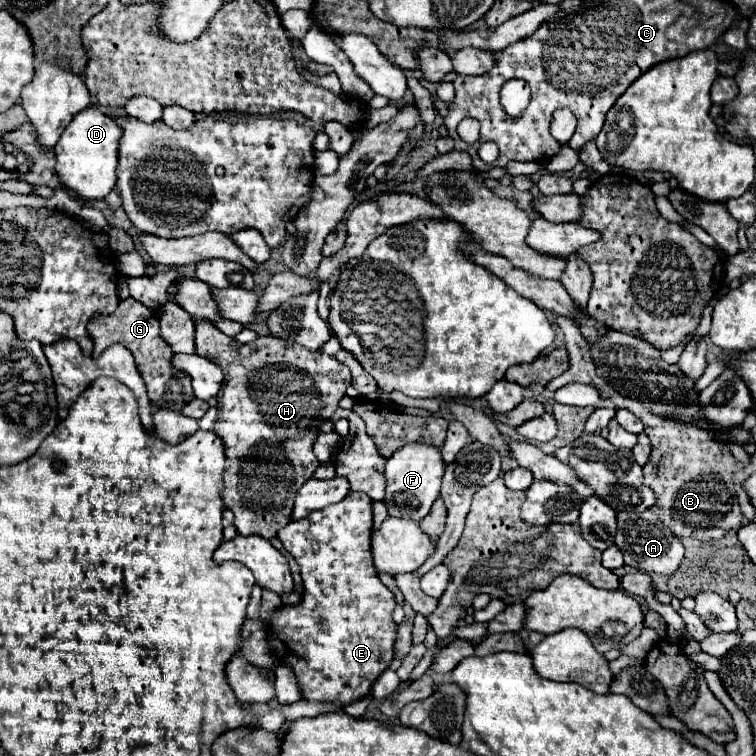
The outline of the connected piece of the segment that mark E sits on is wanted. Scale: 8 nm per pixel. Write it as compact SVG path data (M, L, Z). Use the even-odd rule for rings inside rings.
M350 492L338 504L316 510L302 520L294 520L278 532L284 548L300 564L304 594L298 604L280 606L278 610L274 610L268 626L268 648L274 662L292 668L304 700L336 702L340 706L358 702L370 694L372 684L394 660L398 624L392 620L392 612L396 608L396 598L380 582L378 572L372 566L370 532L372 500L368 498L368 494L360 492Z

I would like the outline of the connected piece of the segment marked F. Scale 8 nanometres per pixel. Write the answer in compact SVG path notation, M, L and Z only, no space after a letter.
M408 442L400 450L392 454L386 462L386 480L388 480L388 490L386 490L386 504L390 516L402 516L410 520L422 520L428 512L434 500L440 496L440 484L444 476L444 460L440 454L440 446L434 444L424 444L424 442Z

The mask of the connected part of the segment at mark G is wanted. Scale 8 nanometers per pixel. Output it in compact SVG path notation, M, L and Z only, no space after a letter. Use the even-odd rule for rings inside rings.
M126 298L118 304L114 314L92 316L88 322L88 334L94 340L94 352L92 352L94 358L98 358L104 348L108 348L110 344L116 344L116 342L120 342L128 350L132 350L138 370L144 376L144 382L148 388L148 398L154 404L158 404L160 408L170 408L170 410L180 412L186 406L186 402L190 402L194 398L192 386L188 382L188 374L184 374L182 370L176 370L172 366L174 352L168 346L168 342L164 342L164 338L160 338L160 318L158 318L156 310L144 306L142 302L138 302L134 298Z

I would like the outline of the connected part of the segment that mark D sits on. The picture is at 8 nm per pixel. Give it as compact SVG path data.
M94 106L80 110L74 114L72 122L62 132L58 144L54 146L56 154L56 172L60 174L60 182L74 190L84 200L100 200L110 194L116 184L116 168L118 168L118 146L122 138L122 128L116 120Z

